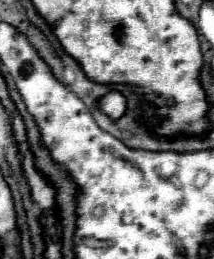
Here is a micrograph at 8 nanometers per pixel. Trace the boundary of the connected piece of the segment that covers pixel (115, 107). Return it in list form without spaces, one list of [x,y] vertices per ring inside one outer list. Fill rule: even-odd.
[[[110,90],[108,94],[102,96],[102,100],[100,100],[100,110],[102,110],[108,118],[112,118],[112,120],[120,120],[120,118],[126,114],[126,110],[128,110],[128,100],[126,100],[126,96],[124,96],[122,92]]]

